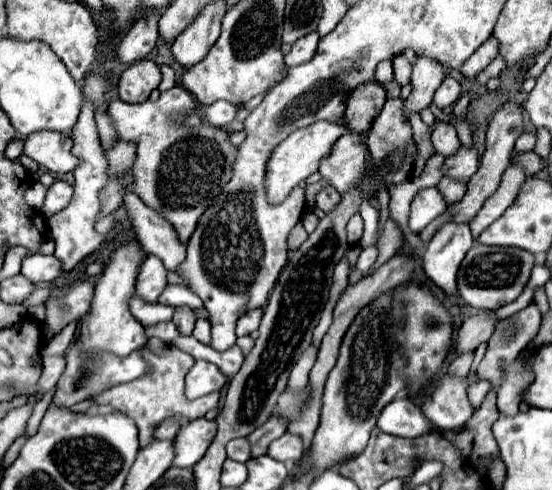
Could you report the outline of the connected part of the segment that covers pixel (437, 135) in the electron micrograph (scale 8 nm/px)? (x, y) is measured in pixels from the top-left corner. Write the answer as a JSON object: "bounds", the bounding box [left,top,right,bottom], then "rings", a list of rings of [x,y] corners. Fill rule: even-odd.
{"bounds":[432,120,460,156],"rings":[[[436,120],[432,128],[432,142],[438,154],[452,156],[460,148],[460,140],[456,136],[456,128],[446,120]]]}

